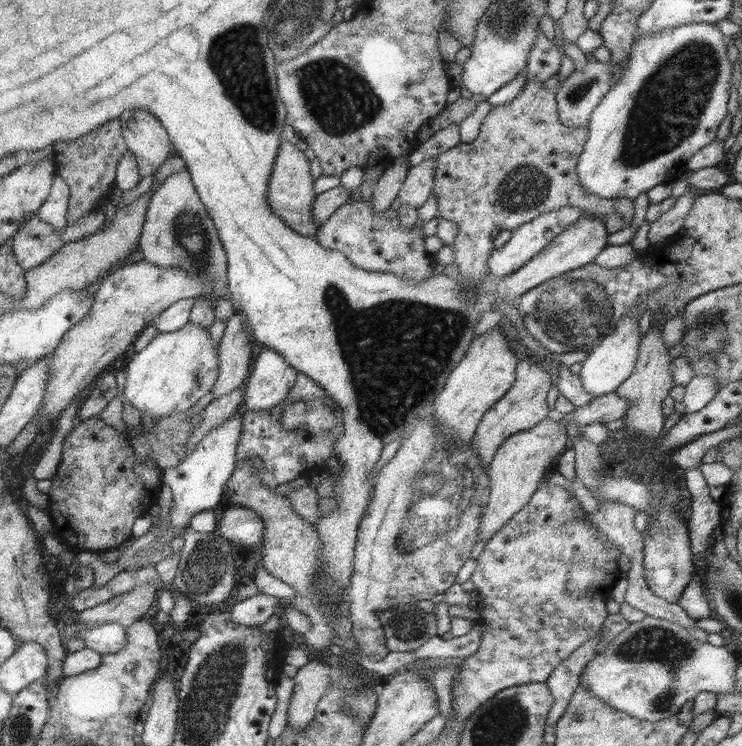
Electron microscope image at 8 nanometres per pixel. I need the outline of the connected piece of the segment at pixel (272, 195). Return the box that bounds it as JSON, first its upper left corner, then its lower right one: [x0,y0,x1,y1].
[265,139,319,237]

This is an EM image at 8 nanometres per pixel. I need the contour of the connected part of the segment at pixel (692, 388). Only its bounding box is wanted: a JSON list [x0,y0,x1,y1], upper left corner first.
[681,374,717,414]

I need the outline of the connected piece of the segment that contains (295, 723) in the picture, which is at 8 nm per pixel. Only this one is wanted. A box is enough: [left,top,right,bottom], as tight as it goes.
[286,660,329,730]

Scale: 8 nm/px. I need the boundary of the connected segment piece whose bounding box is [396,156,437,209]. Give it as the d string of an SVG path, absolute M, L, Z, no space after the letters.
M437 156L425 158L419 162L418 166L408 168L404 182L396 196L400 204L407 204L417 209L427 200L432 189L432 163L435 157Z

